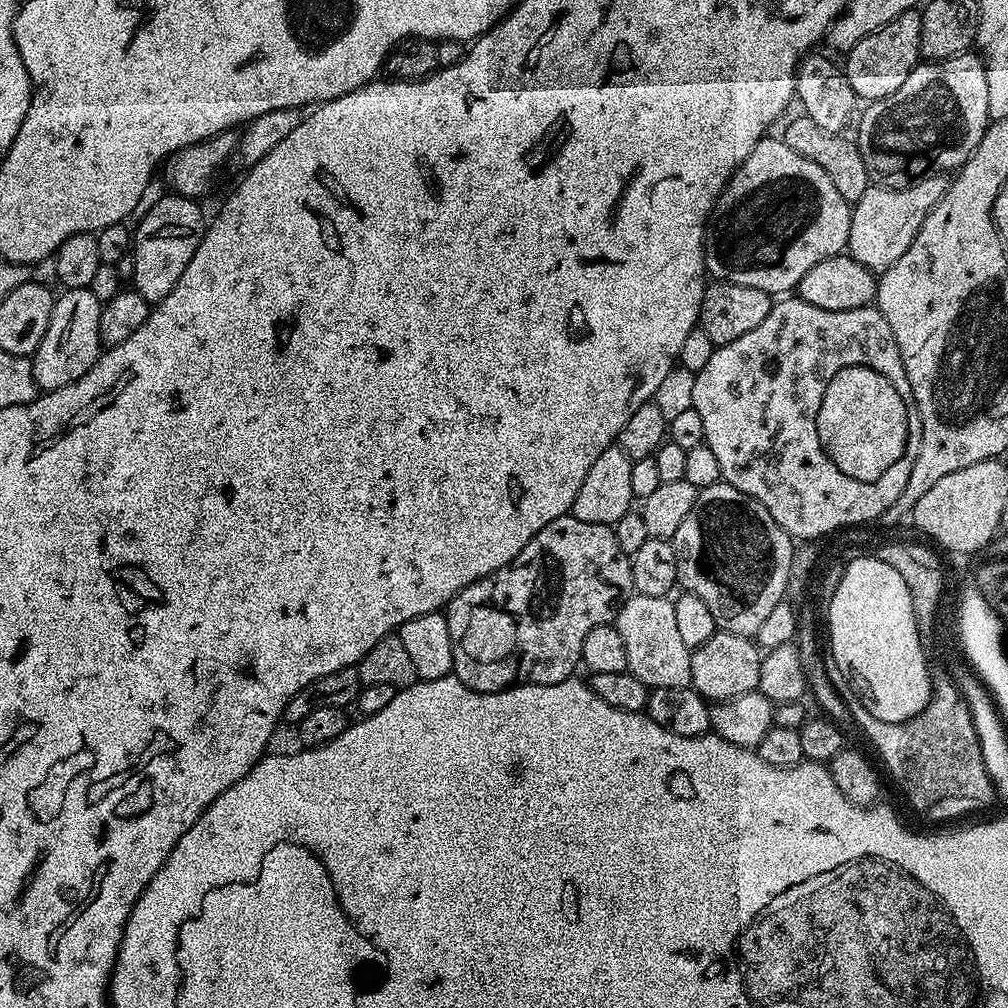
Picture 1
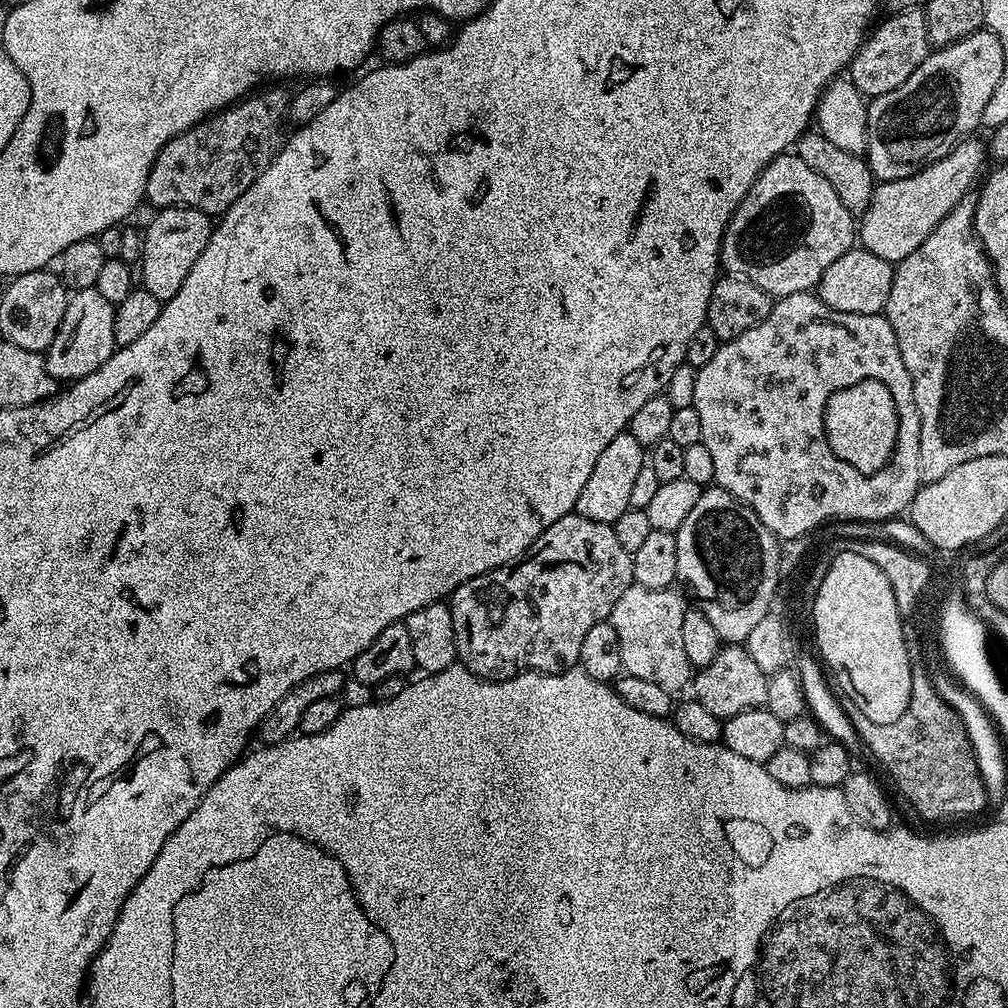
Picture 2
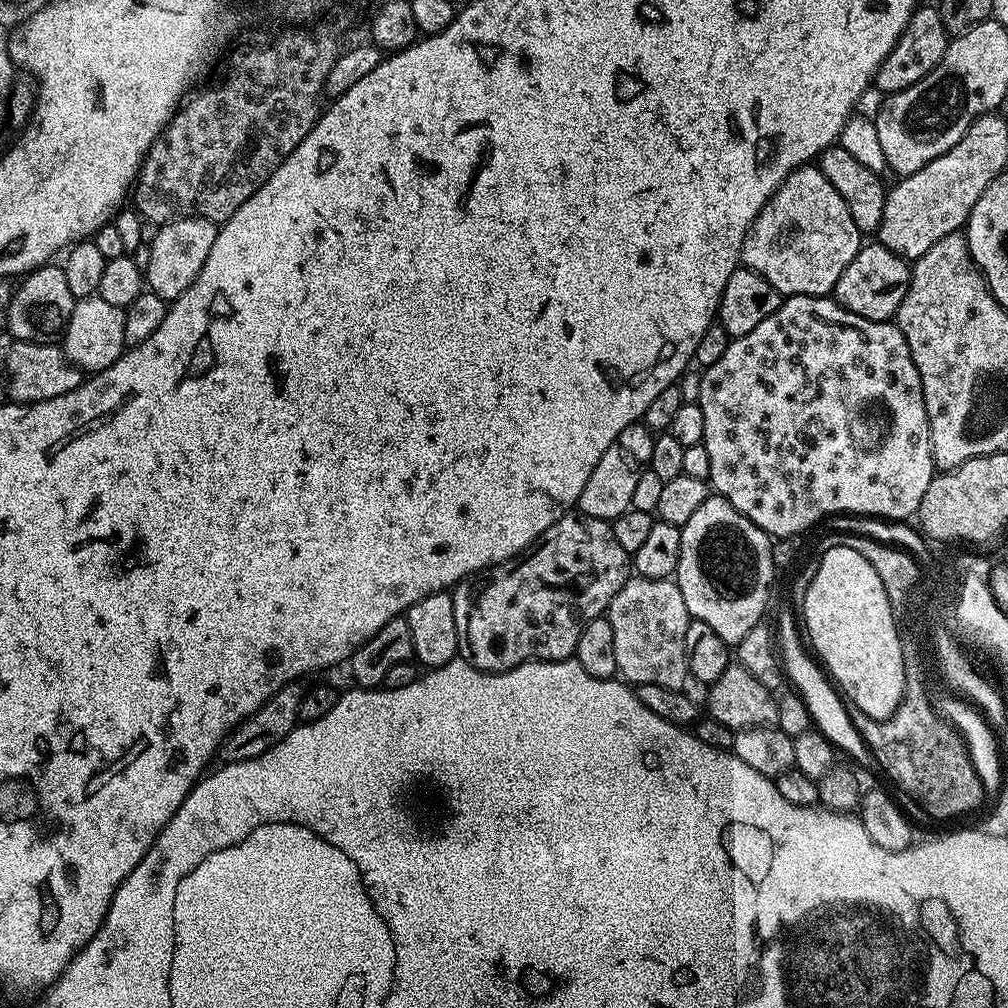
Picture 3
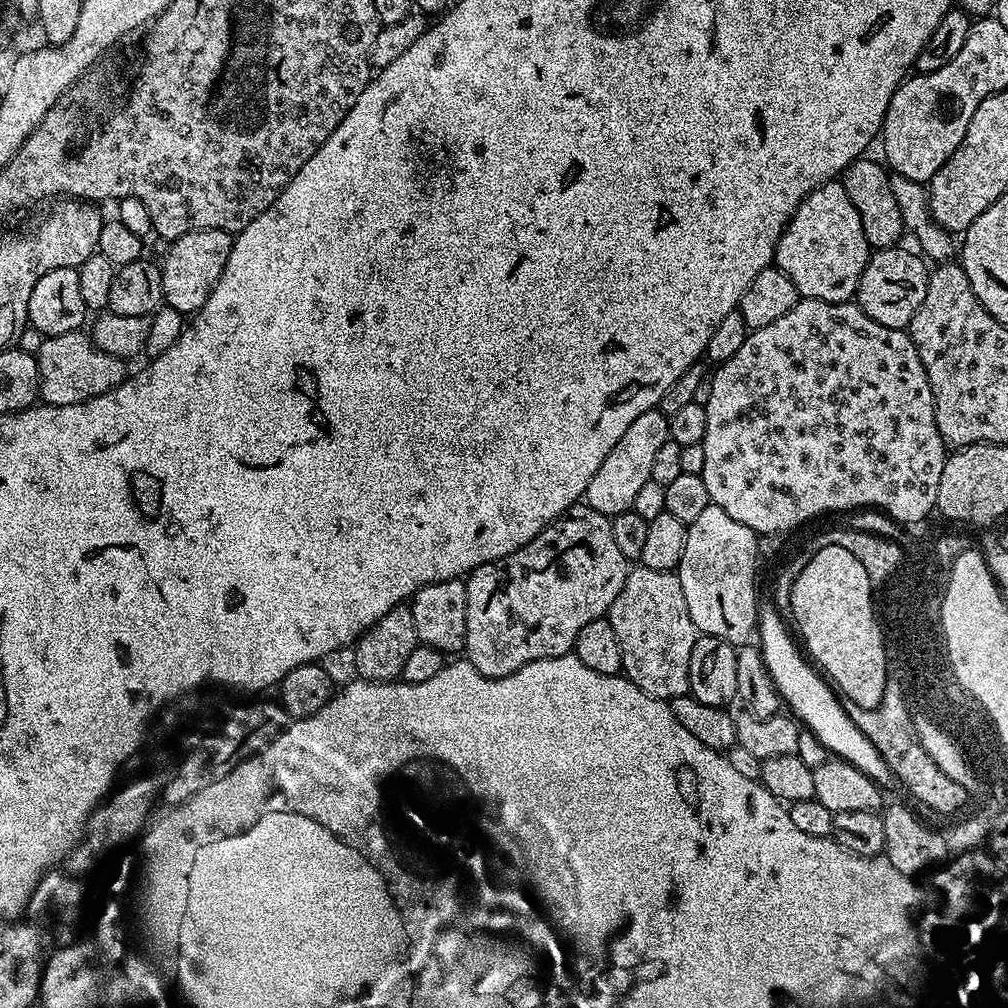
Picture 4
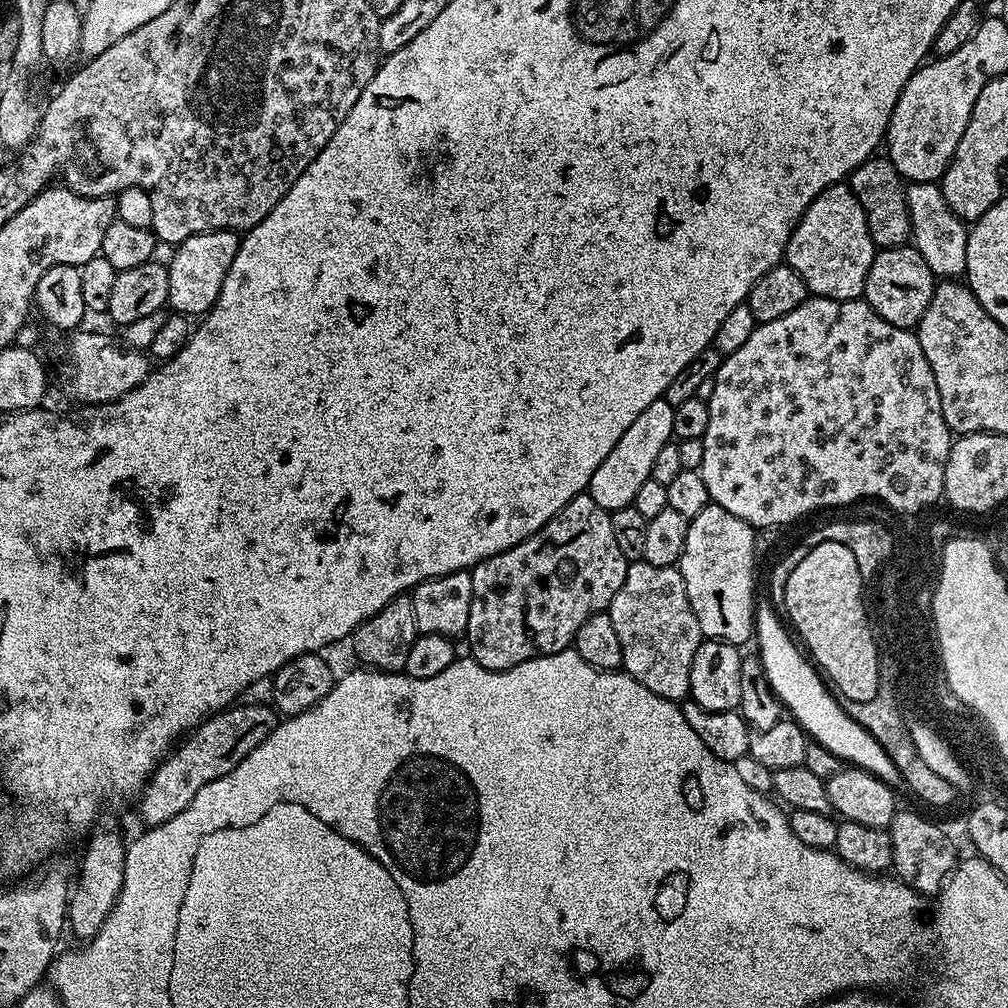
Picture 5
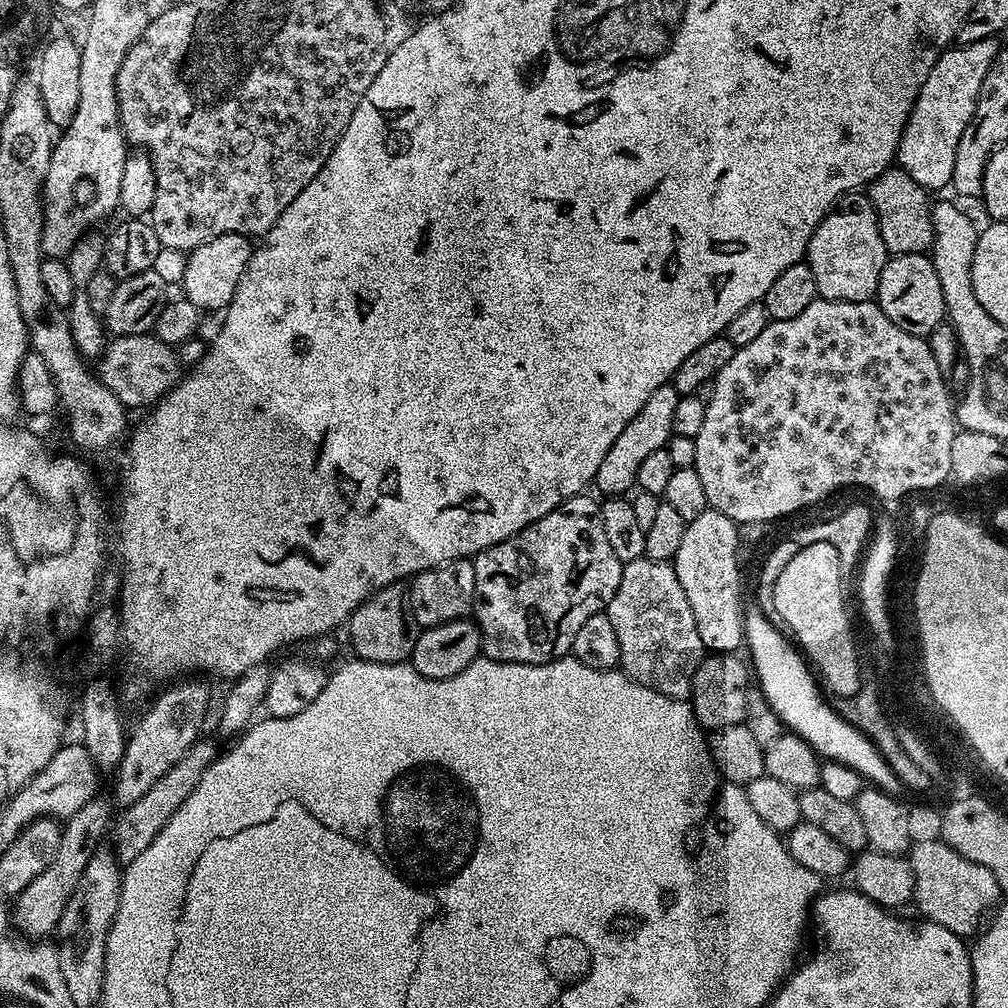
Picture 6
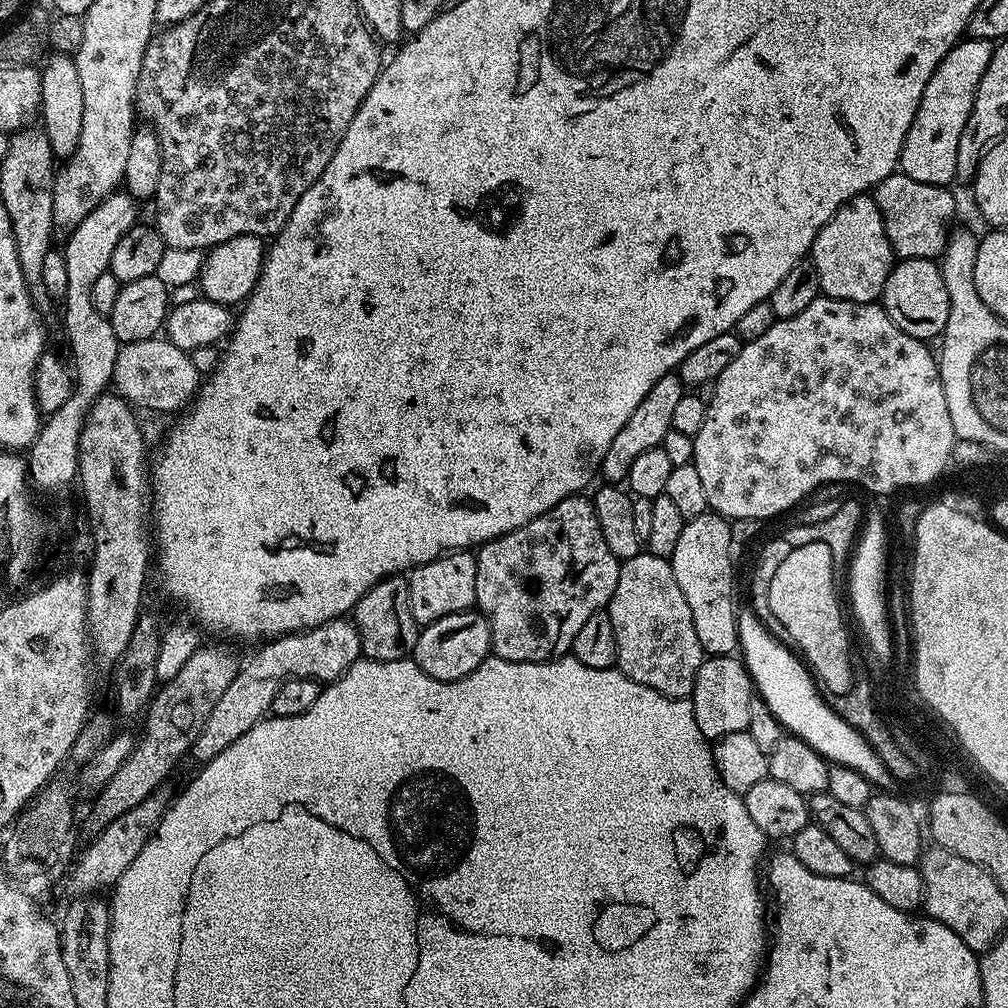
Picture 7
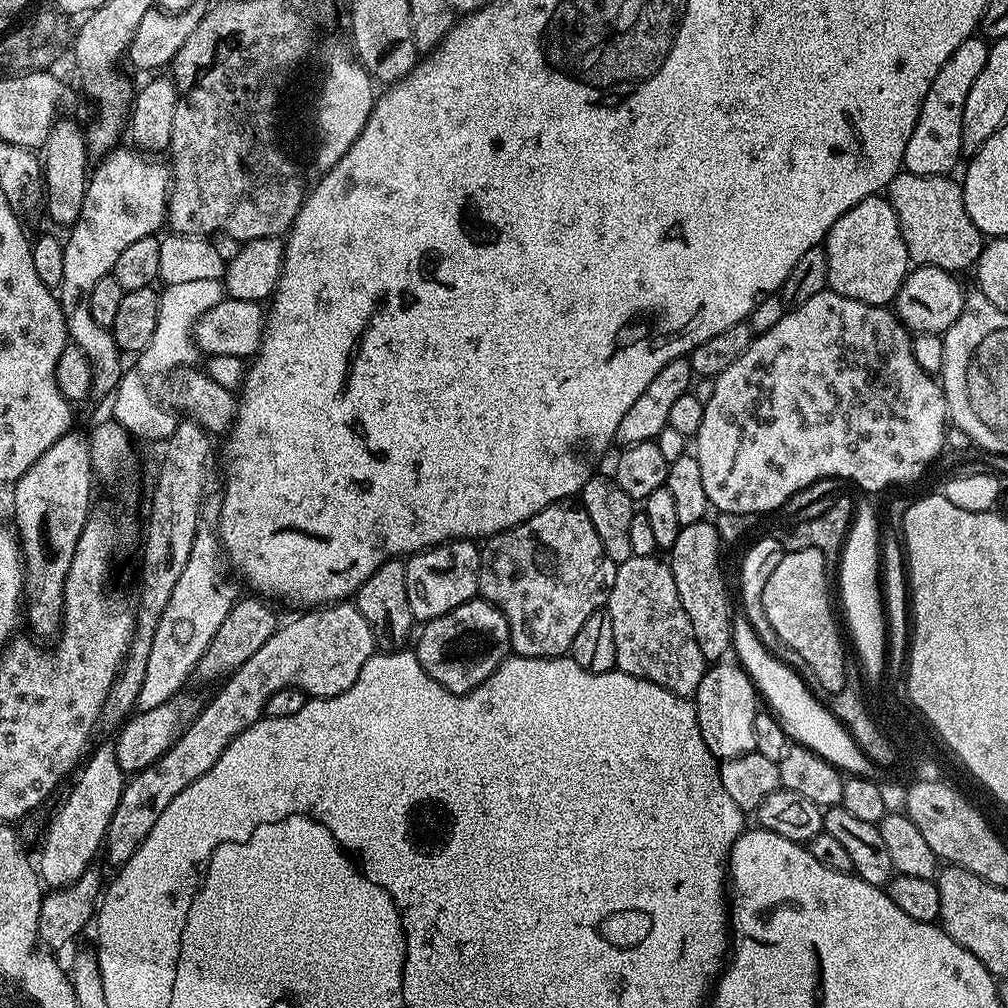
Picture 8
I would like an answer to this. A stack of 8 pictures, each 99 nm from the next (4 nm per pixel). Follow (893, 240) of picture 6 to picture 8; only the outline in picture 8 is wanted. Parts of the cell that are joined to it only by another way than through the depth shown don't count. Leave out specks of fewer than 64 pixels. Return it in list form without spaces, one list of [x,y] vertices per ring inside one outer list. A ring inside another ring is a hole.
[[[901,170],[889,182],[886,198],[898,218],[909,261],[916,266],[938,266],[947,272],[960,274],[963,268],[971,269],[979,260],[985,241],[974,222],[970,222],[970,214],[966,214],[961,181],[952,178],[948,174],[923,176]]]

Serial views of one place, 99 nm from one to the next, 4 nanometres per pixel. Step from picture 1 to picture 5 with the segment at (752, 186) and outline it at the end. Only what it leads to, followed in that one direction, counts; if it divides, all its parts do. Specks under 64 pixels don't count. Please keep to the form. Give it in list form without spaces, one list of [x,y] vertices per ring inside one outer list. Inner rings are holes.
[[[841,182],[824,193],[804,211],[803,218],[796,224],[792,237],[788,240],[786,263],[789,268],[806,282],[809,293],[813,297],[825,296],[831,300],[859,300],[864,295],[866,278],[870,274],[870,266],[877,254],[876,243],[870,238],[870,230],[866,222],[866,214],[862,210],[862,202],[853,194],[847,183]]]

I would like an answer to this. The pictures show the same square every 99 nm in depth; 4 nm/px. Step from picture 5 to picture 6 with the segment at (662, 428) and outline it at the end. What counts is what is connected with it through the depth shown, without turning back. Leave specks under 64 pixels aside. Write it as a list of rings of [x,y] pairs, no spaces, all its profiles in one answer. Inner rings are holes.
[[[671,383],[664,384],[654,390],[654,394],[650,394],[650,399],[646,401],[646,406],[642,406],[642,410],[638,410],[638,414],[630,418],[630,426],[626,426],[626,430],[618,434],[618,439],[614,441],[614,446],[610,446],[602,466],[598,466],[594,488],[601,492],[601,497],[620,498],[637,487],[639,467],[650,454],[654,454],[654,450],[665,447],[673,437],[674,410],[680,397],[680,393],[675,392]]]

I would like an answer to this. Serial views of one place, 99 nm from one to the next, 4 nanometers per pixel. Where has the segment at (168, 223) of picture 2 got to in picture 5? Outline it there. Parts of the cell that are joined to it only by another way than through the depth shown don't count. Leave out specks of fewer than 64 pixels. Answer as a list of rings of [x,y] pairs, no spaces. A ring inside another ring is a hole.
[[[203,232],[175,245],[174,260],[167,267],[170,282],[168,304],[173,313],[183,314],[189,318],[200,318],[212,309],[238,254],[240,241],[241,237],[234,232]]]

